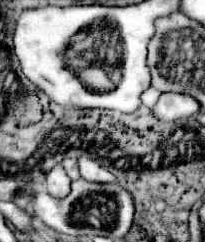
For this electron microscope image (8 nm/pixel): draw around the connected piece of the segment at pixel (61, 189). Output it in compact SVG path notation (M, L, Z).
M55 165L49 173L47 173L47 183L45 183L45 189L51 197L57 197L57 199L63 199L69 195L71 191L71 179L67 177L67 173L63 171L61 165Z

